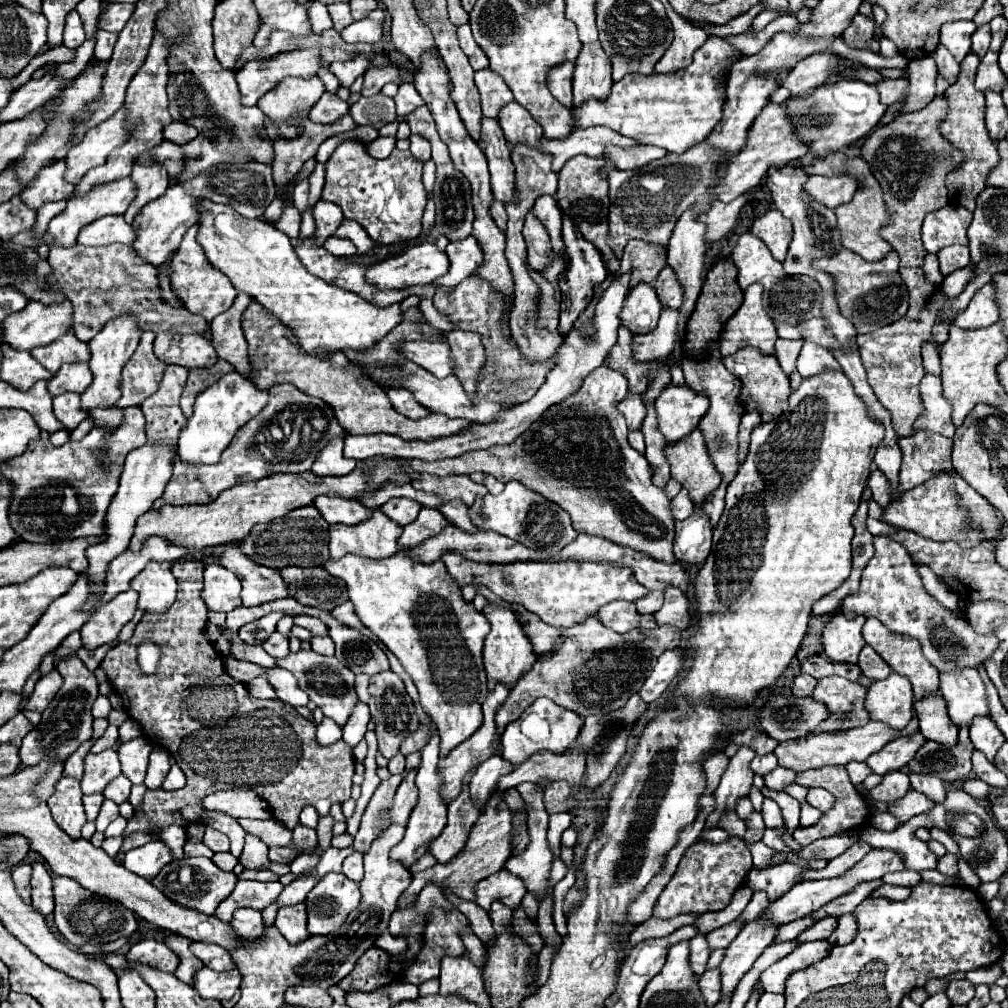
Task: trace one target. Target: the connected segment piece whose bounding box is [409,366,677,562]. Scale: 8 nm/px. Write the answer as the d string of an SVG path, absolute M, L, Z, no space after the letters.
M599 366L583 380L583 386L579 388L577 394L559 402L557 406L547 408L547 414L543 414L543 418L539 418L539 422L535 422L531 430L525 430L515 442L507 446L491 446L487 450L471 450L467 454L437 460L437 462L411 460L409 464L413 472L431 474L431 476L483 472L483 474L491 474L503 484L509 480L517 480L529 490L537 490L537 494L559 504L571 516L573 528L577 532L603 536L619 546L629 546L637 552L645 552L651 558L661 562L677 562L671 552L673 534L675 534L675 526L673 526L675 518L669 508L671 500L665 496L663 488L657 488L651 482L651 466L647 458L637 450L633 450L627 442L629 430L625 426L625 418L617 410L617 404L625 396L627 396L627 380L623 378L623 374L607 366Z

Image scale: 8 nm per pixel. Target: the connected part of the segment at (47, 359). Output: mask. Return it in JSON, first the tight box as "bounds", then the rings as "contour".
{"bounds":[31,334,89,374],"contour":[[[65,334],[63,338],[57,338],[51,342],[51,346],[41,346],[31,350],[33,358],[41,362],[51,374],[59,370],[61,364],[65,362],[89,362],[89,348],[85,342],[77,340],[75,334]]]}

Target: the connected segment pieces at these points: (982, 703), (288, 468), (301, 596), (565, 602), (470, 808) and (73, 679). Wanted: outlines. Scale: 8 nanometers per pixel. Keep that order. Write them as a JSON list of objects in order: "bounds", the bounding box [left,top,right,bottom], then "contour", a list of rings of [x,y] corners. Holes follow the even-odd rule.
[{"bounds":[939,670,987,724],"contour":[[[957,670],[941,672],[939,690],[947,700],[949,718],[953,724],[971,724],[975,716],[987,716],[987,696],[983,680],[977,670]]]},{"bounds":[151,384,345,510],"contour":[[[277,384],[269,390],[269,404],[253,418],[249,420],[233,438],[233,442],[223,450],[221,460],[217,464],[205,466],[187,466],[179,456],[175,456],[173,462],[173,476],[159,500],[153,502],[151,510],[161,510],[163,506],[191,506],[191,504],[209,504],[213,502],[223,490],[243,484],[249,480],[261,480],[271,474],[289,472],[289,474],[301,474],[305,470],[311,470],[311,464],[315,462],[317,454],[329,444],[333,436],[345,436],[345,430],[339,426],[337,418],[333,418],[333,410],[319,398],[311,398],[305,392],[297,390],[291,384]],[[285,420],[285,424],[291,424],[291,434],[283,440],[281,446],[267,446],[267,428],[271,422]],[[201,490],[205,490],[209,496],[201,496]]]},{"bounds":[281,568,349,610],"contour":[[[283,568],[281,576],[289,584],[291,596],[301,604],[315,606],[321,610],[333,610],[333,606],[339,606],[349,600],[347,586],[343,586],[343,580],[327,574],[323,568]]]},{"bounds":[447,554,649,628],"contour":[[[447,554],[447,570],[457,580],[459,586],[467,586],[471,582],[489,586],[497,596],[505,602],[523,604],[529,612],[537,614],[543,622],[567,628],[575,622],[583,622],[589,616],[595,616],[599,606],[605,606],[615,600],[635,602],[643,598],[649,590],[639,586],[633,576],[633,570],[623,566],[603,566],[597,562],[511,562],[511,564],[481,564],[467,562],[467,558],[459,558],[459,554]]]},{"bounds":[429,766,479,864],"contour":[[[473,766],[471,774],[467,774],[467,778],[463,778],[461,794],[447,806],[449,808],[447,826],[445,826],[443,834],[439,838],[435,838],[429,846],[429,852],[437,858],[437,862],[445,864],[463,850],[469,830],[475,824],[475,820],[479,818],[479,810],[475,810],[475,802],[471,802],[471,798],[467,794],[467,786],[469,786],[469,780],[475,770],[477,770],[477,766]]]},{"bounds":[19,658,97,766],"contour":[[[65,658],[57,664],[59,674],[63,676],[65,684],[57,692],[57,696],[51,700],[49,708],[43,712],[43,718],[39,726],[35,726],[25,738],[19,748],[19,758],[23,766],[37,766],[43,758],[69,758],[83,742],[91,738],[91,706],[97,698],[97,680],[91,670],[85,668],[85,664],[77,658]]]}]

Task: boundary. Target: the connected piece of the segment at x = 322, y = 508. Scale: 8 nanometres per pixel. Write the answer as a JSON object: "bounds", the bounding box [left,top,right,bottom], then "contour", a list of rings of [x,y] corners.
{"bounds":[315,496,371,526],"contour":[[[321,496],[321,498],[315,500],[315,508],[321,512],[321,516],[329,524],[347,524],[347,526],[353,526],[357,522],[363,522],[363,520],[371,518],[371,508],[363,506],[357,500]]]}

